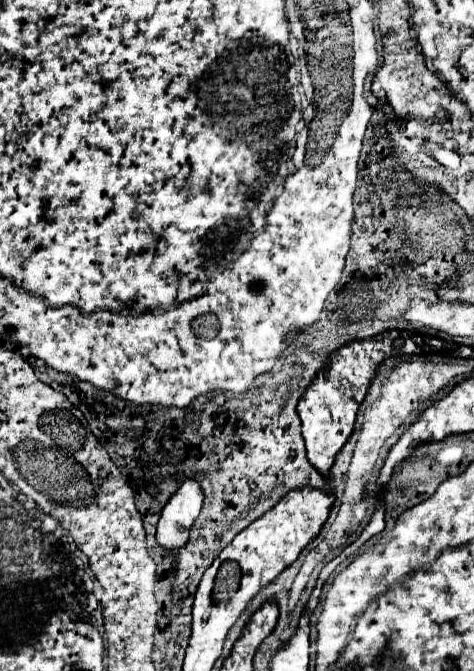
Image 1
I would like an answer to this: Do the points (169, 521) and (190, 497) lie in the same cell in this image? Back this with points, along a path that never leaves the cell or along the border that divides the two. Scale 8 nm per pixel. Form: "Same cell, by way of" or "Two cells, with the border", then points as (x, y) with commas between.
Same cell, by way of (175, 516)

